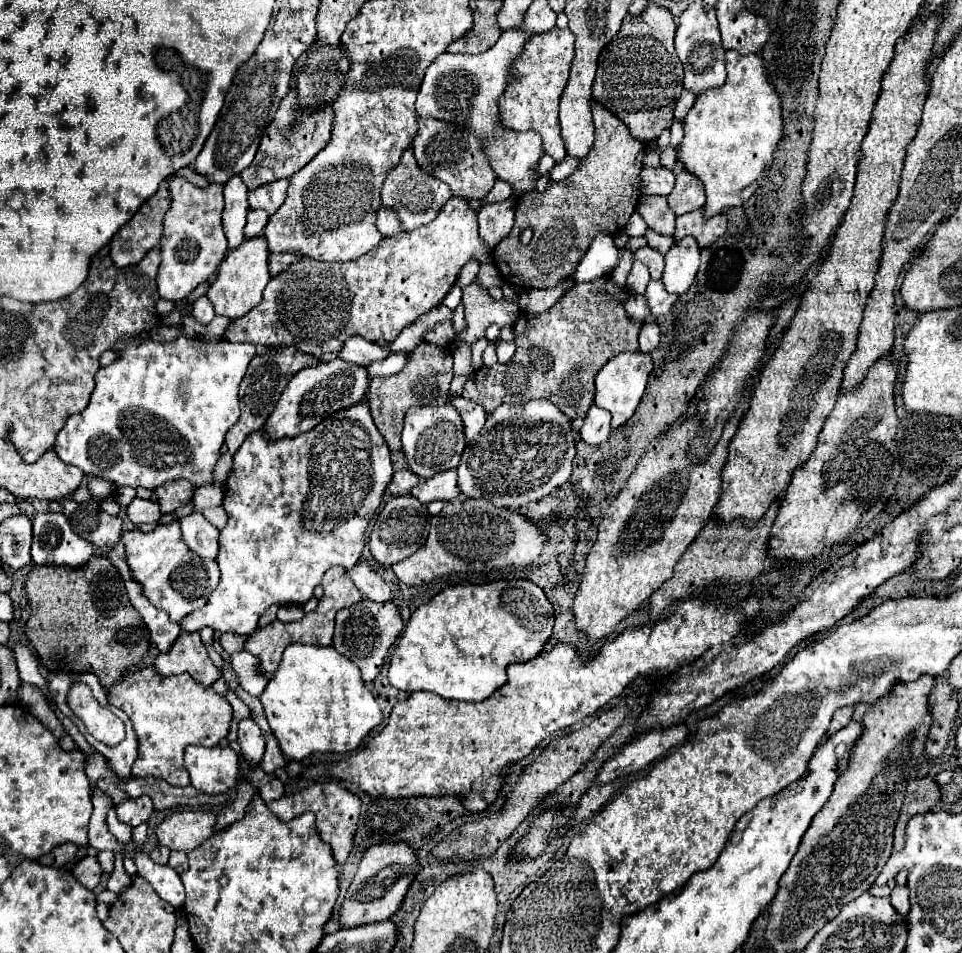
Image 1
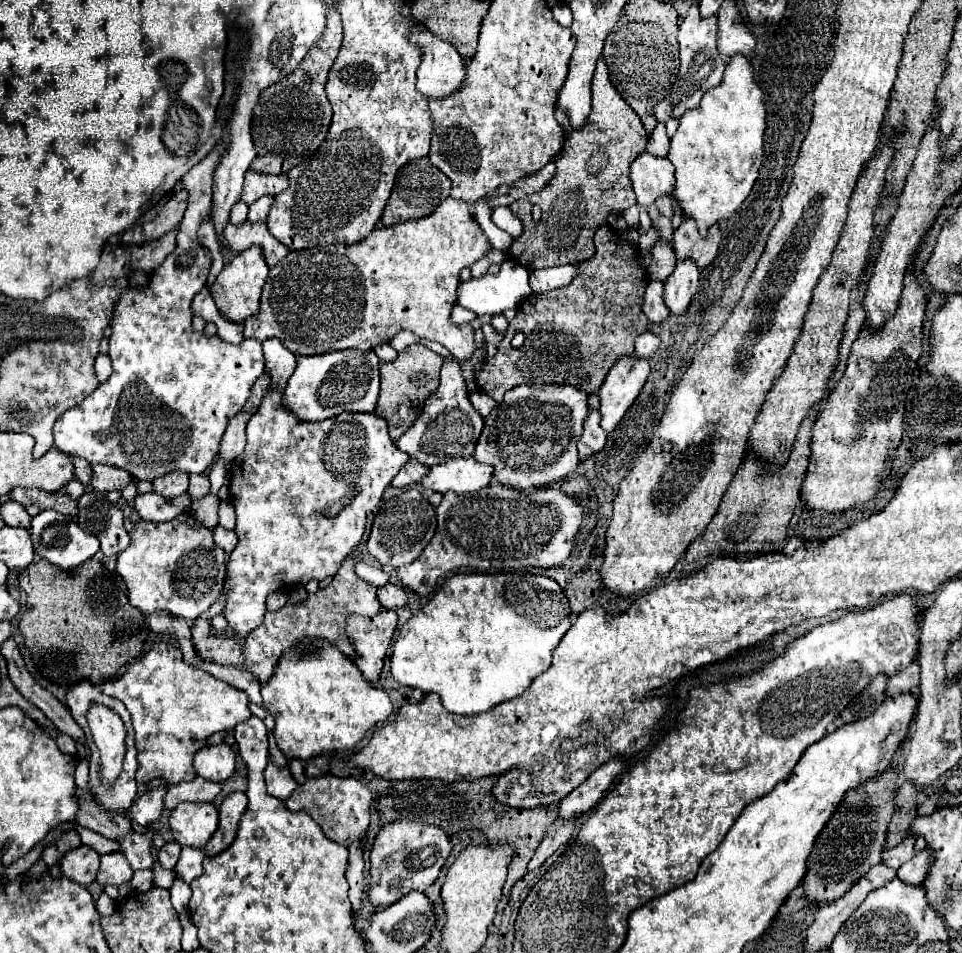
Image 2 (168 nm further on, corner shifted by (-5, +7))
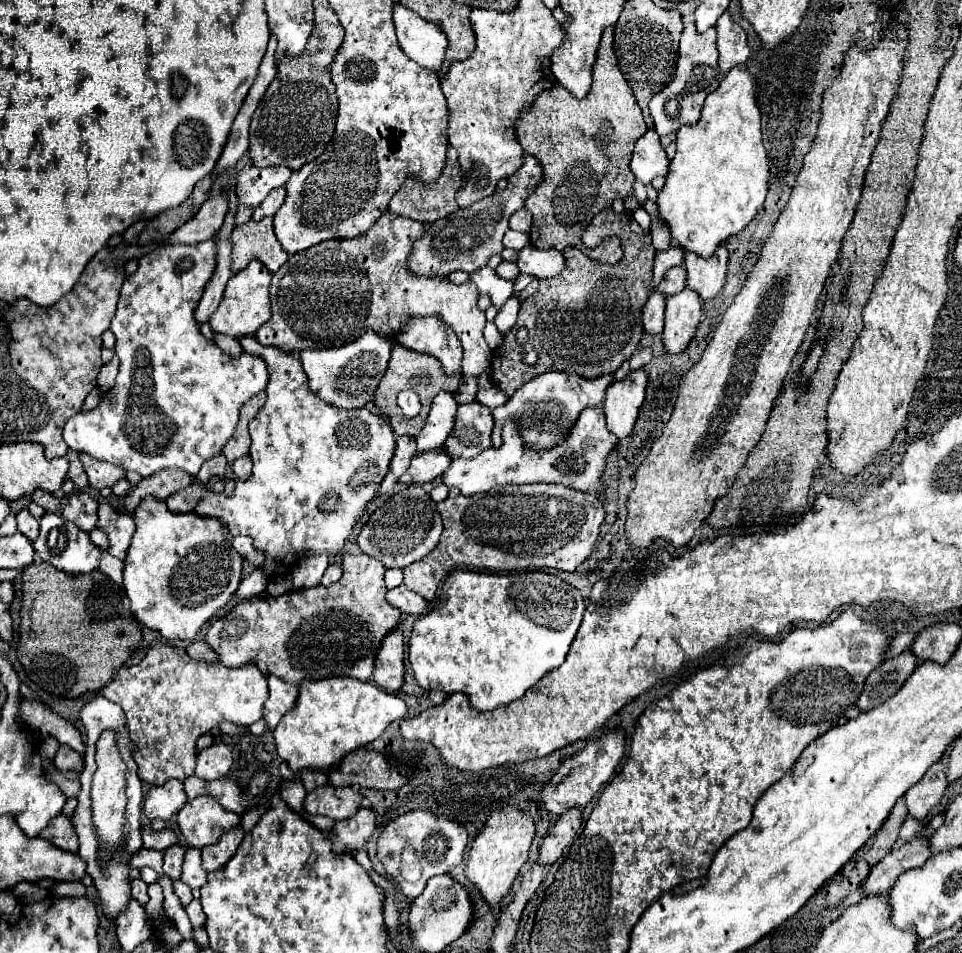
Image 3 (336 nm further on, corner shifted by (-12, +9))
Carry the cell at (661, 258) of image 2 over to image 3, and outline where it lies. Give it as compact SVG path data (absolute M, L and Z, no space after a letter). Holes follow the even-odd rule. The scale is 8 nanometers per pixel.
M675 266L675 268L669 268L663 276L663 280L659 282L657 290L665 296L673 296L677 292L681 292L685 288L687 280L685 280L685 268L683 266Z

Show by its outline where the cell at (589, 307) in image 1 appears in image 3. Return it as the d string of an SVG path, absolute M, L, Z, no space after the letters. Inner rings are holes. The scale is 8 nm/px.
M613 210L599 212L589 228L583 234L585 244L601 244L605 238L619 238L623 258L617 264L601 264L597 260L591 260L589 256L583 256L581 250L565 250L567 266L555 276L555 278L541 278L537 292L525 300L519 308L519 318L515 328L511 328L503 336L503 344L493 350L491 360L491 380L495 388L499 388L503 394L511 396L521 384L527 380L545 374L545 372L567 372L567 374L579 374L583 378L599 378L601 374L613 374L625 360L629 360L643 336L643 324L641 324L641 308L645 306L649 294L653 292L653 256L655 248L651 246L649 230L643 230L631 216L631 212L615 214ZM519 326L529 328L529 340L525 344L517 344L515 332ZM529 350L535 350L539 354L535 364L525 364L523 354Z

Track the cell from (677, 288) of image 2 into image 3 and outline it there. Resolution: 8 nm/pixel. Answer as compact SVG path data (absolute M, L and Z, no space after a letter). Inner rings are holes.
M689 286L673 294L673 298L667 298L663 330L663 344L667 352L679 354L687 348L699 324L699 318L701 318L701 298Z

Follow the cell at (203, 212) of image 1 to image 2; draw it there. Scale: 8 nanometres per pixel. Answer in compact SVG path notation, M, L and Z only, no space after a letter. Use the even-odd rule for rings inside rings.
M214 150L210 152L210 156L206 156L200 164L196 164L184 178L182 178L182 184L184 188L190 192L190 198L188 198L188 208L186 208L186 214L184 214L184 220L180 222L180 230L178 230L178 246L176 250L150 274L150 280L148 280L148 288L144 292L136 292L136 288L128 288L126 294L122 294L122 298L118 300L118 306L114 308L114 316L112 316L112 336L110 336L110 360L112 360L112 376L108 378L108 382L100 384L96 388L94 394L90 394L86 400L82 400L82 404L78 404L76 408L70 408L68 412L64 412L56 424L54 424L54 446L70 456L80 456L92 464L108 464L108 466L116 466L116 468L122 468L126 472L130 472L134 478L138 480L154 480L158 476L164 476L172 470L182 470L182 472L188 472L188 474L202 474L214 460L214 456L218 454L218 446L220 446L220 438L228 426L228 420L234 418L240 408L246 404L248 396L250 396L250 388L252 384L256 382L256 378L264 372L264 354L262 354L262 344L252 340L252 338L246 338L242 344L234 346L234 344L228 344L224 342L222 338L218 336L212 336L212 338L206 338L204 334L200 332L194 332L192 330L192 312L190 312L190 300L206 286L206 280L208 280L208 272L210 272L210 266L212 266L212 256L206 248L202 248L198 244L198 236L196 236L196 230L202 222L204 216L208 216L210 208L212 208L212 174L216 170L220 162L220 154Z

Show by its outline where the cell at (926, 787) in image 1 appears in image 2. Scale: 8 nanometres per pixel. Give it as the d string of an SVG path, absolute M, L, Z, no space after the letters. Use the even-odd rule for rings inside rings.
M904 782L894 798L894 816L890 820L890 828L888 828L888 836L886 836L886 848L896 846L898 842L902 842L904 830L908 830L908 826L912 824L914 816L916 816L916 796L918 790L914 790L914 786L910 782Z

